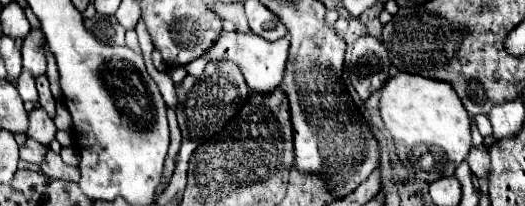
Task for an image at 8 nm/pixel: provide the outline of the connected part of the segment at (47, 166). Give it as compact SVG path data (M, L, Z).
M49 151L47 157L41 163L41 171L53 179L65 179L65 181L79 181L79 167L65 165L59 157L59 153Z

